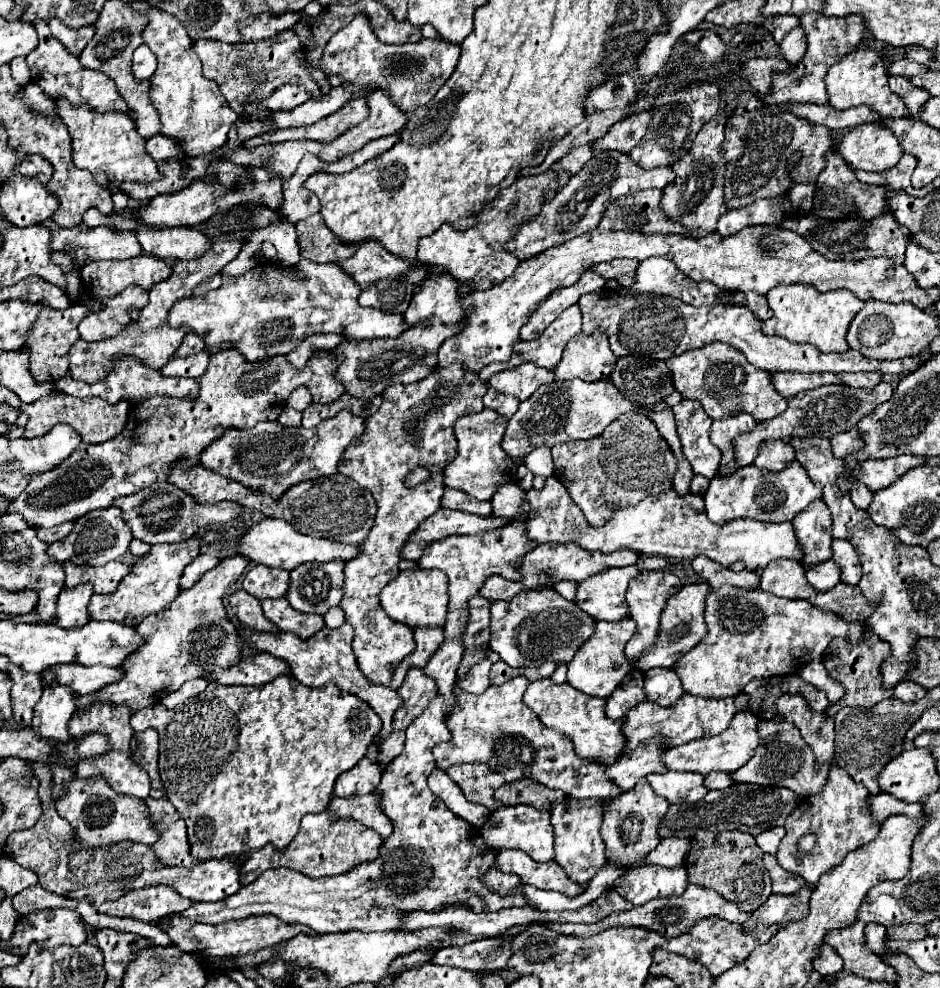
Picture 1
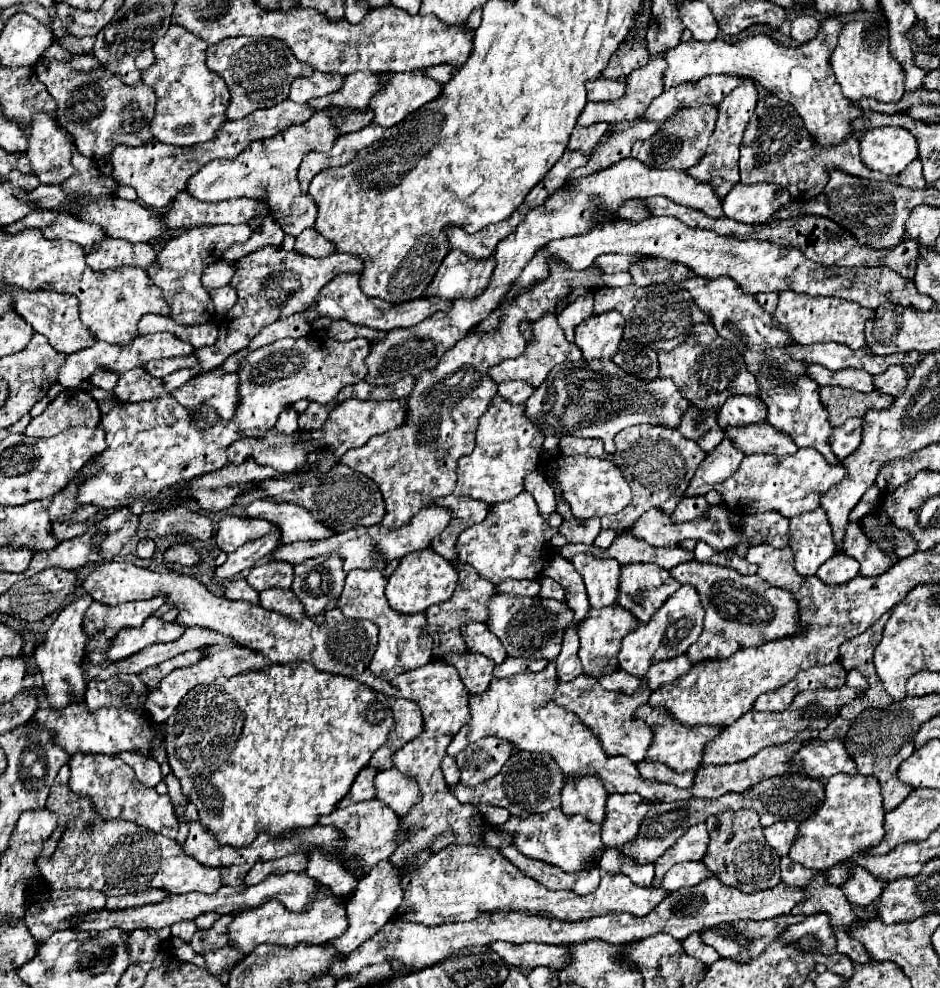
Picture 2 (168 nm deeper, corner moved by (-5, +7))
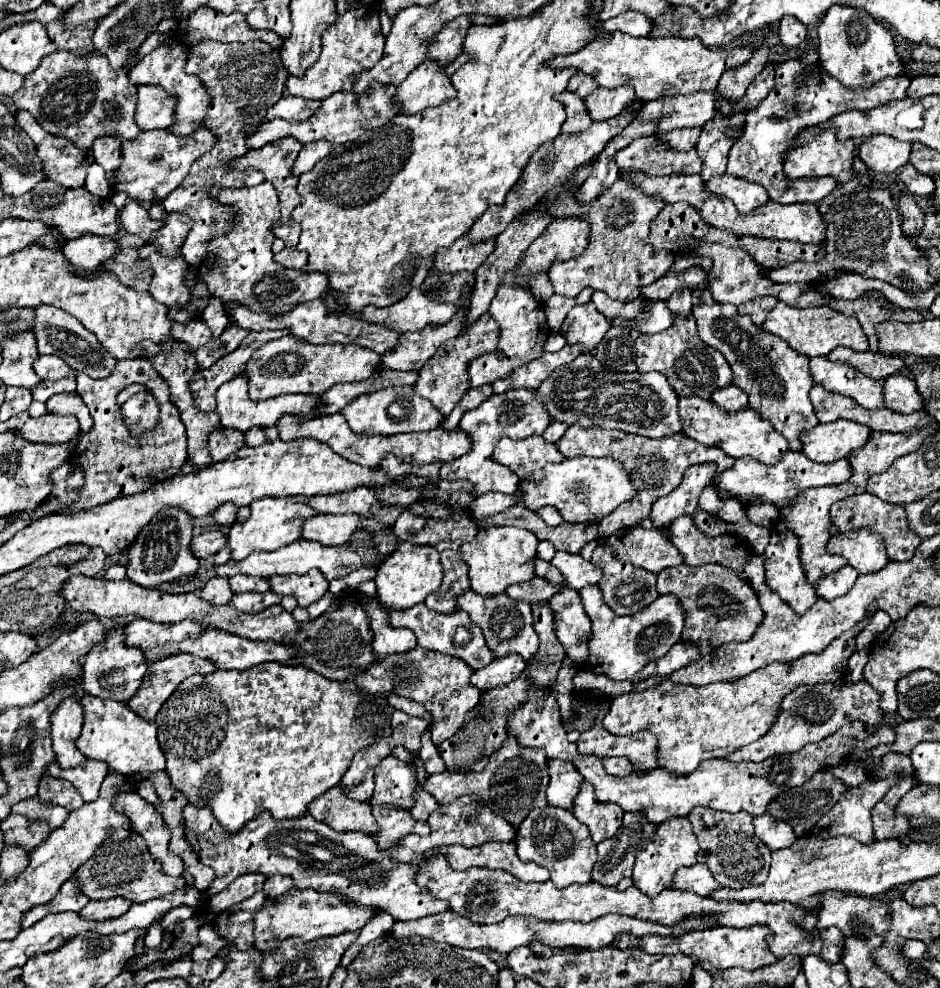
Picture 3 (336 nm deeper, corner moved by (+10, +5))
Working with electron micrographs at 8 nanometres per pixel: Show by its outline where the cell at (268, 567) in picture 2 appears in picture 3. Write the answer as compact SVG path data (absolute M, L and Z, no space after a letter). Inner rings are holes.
M234 575L230 577L230 587L234 593L246 593L246 591L268 591L270 583L264 577L250 577L250 575Z

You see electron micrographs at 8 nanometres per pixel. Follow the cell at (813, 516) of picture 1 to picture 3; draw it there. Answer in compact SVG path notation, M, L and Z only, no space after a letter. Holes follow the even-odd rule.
M778 519L774 523L772 533L770 533L770 543L768 543L764 555L766 555L768 587L772 587L772 591L778 593L780 599L784 599L796 613L804 613L808 607L812 607L812 603L816 601L816 591L804 575L804 567L800 561L800 539L796 539L796 535L792 535L792 531L788 531L788 527L784 527L782 519Z

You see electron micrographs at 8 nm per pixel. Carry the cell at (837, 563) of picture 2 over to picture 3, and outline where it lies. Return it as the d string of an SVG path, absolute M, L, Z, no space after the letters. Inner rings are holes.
M846 565L840 571L834 571L832 575L826 575L824 579L820 579L820 583L816 583L814 589L822 599L832 601L832 599L848 593L852 589L852 585L856 583L856 577L858 577L858 571L852 569L850 565Z

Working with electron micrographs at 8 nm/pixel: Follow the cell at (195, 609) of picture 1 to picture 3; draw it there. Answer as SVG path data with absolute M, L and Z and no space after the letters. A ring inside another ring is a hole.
M260 497L250 503L250 509L252 515L248 521L234 523L230 527L230 549L234 561L246 559L252 551L276 551L300 539L302 521L314 515L314 511L304 503L298 503L294 499L276 499L276 497Z

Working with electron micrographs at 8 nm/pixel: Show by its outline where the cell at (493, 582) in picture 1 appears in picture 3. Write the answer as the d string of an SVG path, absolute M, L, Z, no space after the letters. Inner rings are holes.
M532 577L528 583L520 583L520 585L512 585L508 587L506 595L510 599L516 601L526 601L526 603L536 603L536 601L546 601L550 599L554 593L558 593L558 587L540 579L540 577Z

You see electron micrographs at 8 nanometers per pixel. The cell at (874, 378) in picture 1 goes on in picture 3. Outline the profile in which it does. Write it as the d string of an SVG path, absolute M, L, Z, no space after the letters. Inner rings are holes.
M900 373L888 375L884 383L884 407L896 413L914 413L922 409L922 397L916 389L914 379Z

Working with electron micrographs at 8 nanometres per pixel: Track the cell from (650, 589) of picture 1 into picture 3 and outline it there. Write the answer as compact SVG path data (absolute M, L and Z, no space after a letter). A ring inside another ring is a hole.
M600 539L598 541L598 547L594 549L592 553L592 559L590 559L594 565L598 565L604 575L598 583L602 595L604 595L604 601L606 605L616 613L616 615L634 615L638 611L642 611L646 605L650 605L652 601L658 599L658 591L656 591L656 575L654 573L648 573L640 567L634 567L630 563L622 563L618 559L614 559L612 555L612 549L608 545L606 539Z

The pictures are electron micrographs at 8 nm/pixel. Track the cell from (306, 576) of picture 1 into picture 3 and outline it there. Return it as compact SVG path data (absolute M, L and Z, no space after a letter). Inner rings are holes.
M316 569L304 575L276 575L268 581L272 591L280 595L294 595L300 607L308 607L328 591L328 581Z

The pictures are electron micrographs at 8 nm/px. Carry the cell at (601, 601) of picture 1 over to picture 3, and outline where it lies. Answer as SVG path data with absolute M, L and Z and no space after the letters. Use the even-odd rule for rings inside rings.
M556 551L554 559L550 561L566 579L566 587L574 587L576 591L580 591L586 585L594 585L600 581L602 569L592 565L590 561L582 559L580 555L572 555L572 553L564 553L564 551Z

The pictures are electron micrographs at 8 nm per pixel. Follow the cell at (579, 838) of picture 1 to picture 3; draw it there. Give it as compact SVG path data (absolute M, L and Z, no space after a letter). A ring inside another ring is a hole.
M548 761L550 769L550 785L548 785L548 805L562 807L572 811L574 797L580 793L580 785L584 783L578 769L568 761Z

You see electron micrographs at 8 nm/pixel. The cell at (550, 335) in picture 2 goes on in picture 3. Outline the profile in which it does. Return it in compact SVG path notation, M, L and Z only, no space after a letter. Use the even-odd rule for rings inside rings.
M500 287L496 297L492 299L488 311L500 323L500 343L498 343L496 351L482 355L468 365L472 387L480 387L480 385L504 379L504 377L512 375L512 371L516 367L526 365L532 359L538 359L540 355L544 355L544 343L548 339L548 323L546 323L544 307L526 289Z

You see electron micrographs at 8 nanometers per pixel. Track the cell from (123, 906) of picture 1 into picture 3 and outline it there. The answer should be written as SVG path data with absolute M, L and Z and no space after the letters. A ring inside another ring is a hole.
M102 899L102 901L90 901L80 915L84 915L86 919L94 919L94 921L102 921L102 919L112 919L116 915L124 915L124 911L128 911L132 903L128 903L128 899Z

